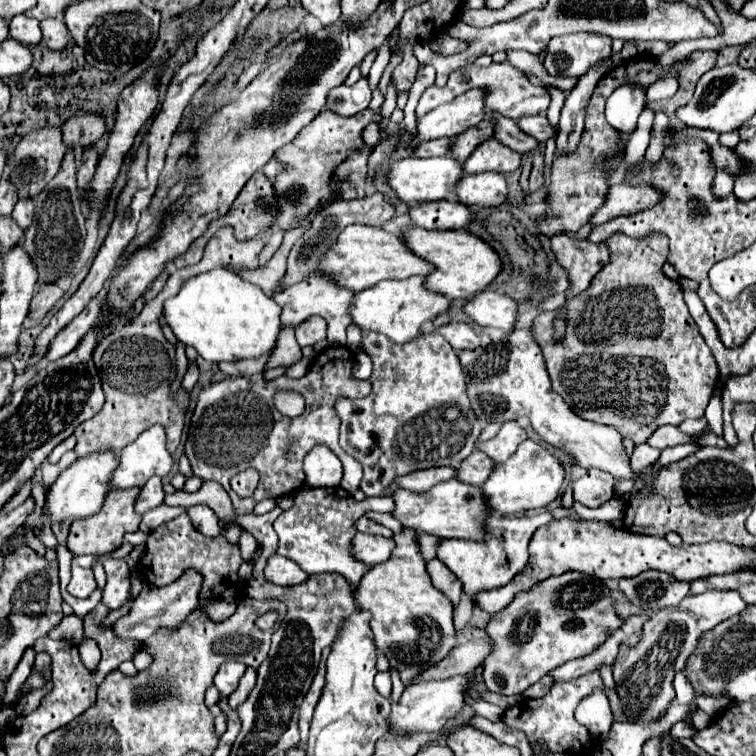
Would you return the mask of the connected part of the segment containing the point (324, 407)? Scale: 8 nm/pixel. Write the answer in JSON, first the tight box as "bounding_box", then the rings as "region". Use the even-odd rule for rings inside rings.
{"bounding_box":[185,346,371,515],"region":[[[327,346],[313,362],[309,372],[301,378],[301,380],[291,380],[287,376],[281,376],[277,380],[263,380],[263,374],[255,374],[255,376],[239,376],[239,378],[225,378],[213,384],[207,384],[201,388],[199,392],[199,400],[197,406],[193,410],[193,418],[191,418],[191,426],[187,432],[187,442],[185,442],[185,454],[191,462],[191,470],[195,476],[199,476],[203,482],[207,480],[215,480],[219,482],[231,499],[233,508],[238,515],[251,512],[253,506],[263,500],[263,498],[279,498],[279,496],[291,496],[293,492],[297,492],[303,484],[305,484],[305,472],[303,472],[303,458],[305,454],[315,446],[315,444],[325,444],[329,446],[339,460],[343,462],[343,482],[341,486],[347,492],[353,492],[359,488],[361,482],[361,464],[349,456],[347,452],[343,452],[343,448],[339,446],[339,416],[333,410],[333,402],[343,396],[343,398],[363,398],[371,392],[371,382],[355,382],[351,380],[351,368],[353,368],[353,352],[347,346]],[[279,390],[293,390],[299,392],[305,398],[305,414],[299,418],[287,418],[281,412],[277,412],[275,404],[273,404],[273,396]],[[247,468],[255,468],[261,474],[259,486],[253,492],[251,498],[237,498],[237,495],[231,486],[229,480],[231,476],[235,476],[241,470]]]}

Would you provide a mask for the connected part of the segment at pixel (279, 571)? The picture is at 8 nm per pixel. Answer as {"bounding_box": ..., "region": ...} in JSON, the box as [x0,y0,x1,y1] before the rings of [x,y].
{"bounding_box":[265,554,309,586],"region":[[[273,554],[273,556],[269,556],[267,566],[265,566],[265,578],[279,586],[291,586],[291,584],[305,582],[309,578],[309,574],[305,574],[295,562]]]}

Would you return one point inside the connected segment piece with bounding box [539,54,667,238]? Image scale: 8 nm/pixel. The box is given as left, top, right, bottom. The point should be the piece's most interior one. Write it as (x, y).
(577, 188)

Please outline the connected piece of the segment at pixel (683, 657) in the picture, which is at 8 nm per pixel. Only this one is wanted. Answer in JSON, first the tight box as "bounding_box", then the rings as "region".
{"bounding_box":[613,590,745,722],"region":[[[711,590],[699,596],[687,596],[681,600],[679,606],[663,608],[661,614],[651,616],[649,622],[643,626],[643,636],[637,646],[621,646],[619,658],[613,666],[615,678],[615,692],[619,700],[623,700],[623,710],[627,716],[637,722],[651,722],[657,720],[675,700],[673,678],[677,672],[683,672],[687,666],[689,656],[697,648],[697,640],[703,632],[715,628],[719,622],[739,614],[745,610],[745,602],[739,598],[737,592],[723,592]]]}

